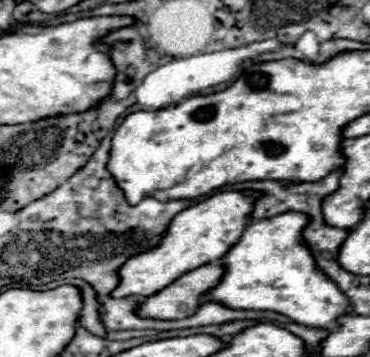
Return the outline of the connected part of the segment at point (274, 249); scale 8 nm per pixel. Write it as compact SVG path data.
M286 212L286 214L278 214L274 218L268 218L268 220L250 222L248 228L244 230L240 242L236 246L232 246L232 250L222 258L222 264L226 268L222 282L214 290L210 290L206 296L228 308L278 312L302 326L336 330L338 318L344 316L352 304L348 302L348 296L320 270L312 248L306 244L304 230L306 230L308 222L310 222L310 218L304 212Z

